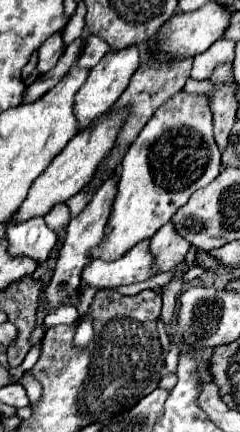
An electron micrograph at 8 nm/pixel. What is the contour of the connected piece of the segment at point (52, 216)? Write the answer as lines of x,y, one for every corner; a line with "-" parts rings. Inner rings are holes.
55,204
47,214
45,214
45,222
59,234
63,226
69,224
69,208
65,204

